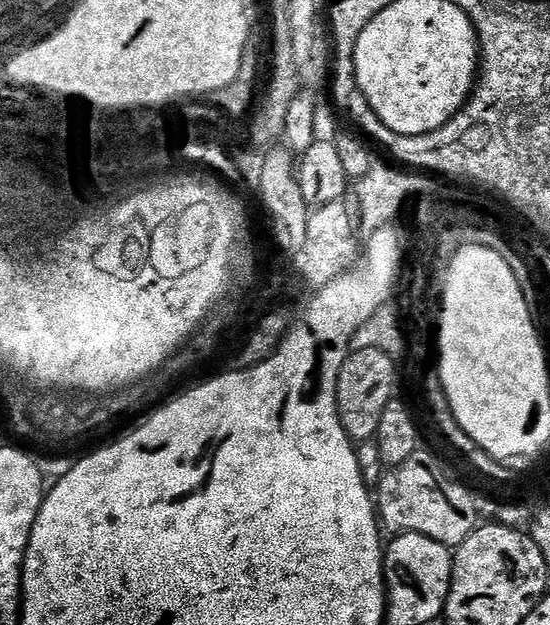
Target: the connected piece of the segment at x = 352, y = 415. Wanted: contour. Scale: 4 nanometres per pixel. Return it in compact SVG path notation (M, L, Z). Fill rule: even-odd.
M356 347L341 366L337 378L337 410L341 418L341 426L350 434L352 440L362 442L378 437L381 426L381 414L385 414L385 406L396 399L395 383L399 376L395 373L397 361L389 358L379 347Z

